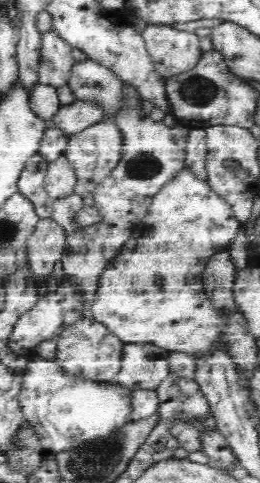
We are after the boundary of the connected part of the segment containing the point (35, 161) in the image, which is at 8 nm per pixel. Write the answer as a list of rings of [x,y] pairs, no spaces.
[[[40,152],[28,159],[19,179],[18,192],[23,193],[35,205],[36,213],[41,217],[52,217],[54,200],[46,193],[44,180],[49,168],[49,159]]]

